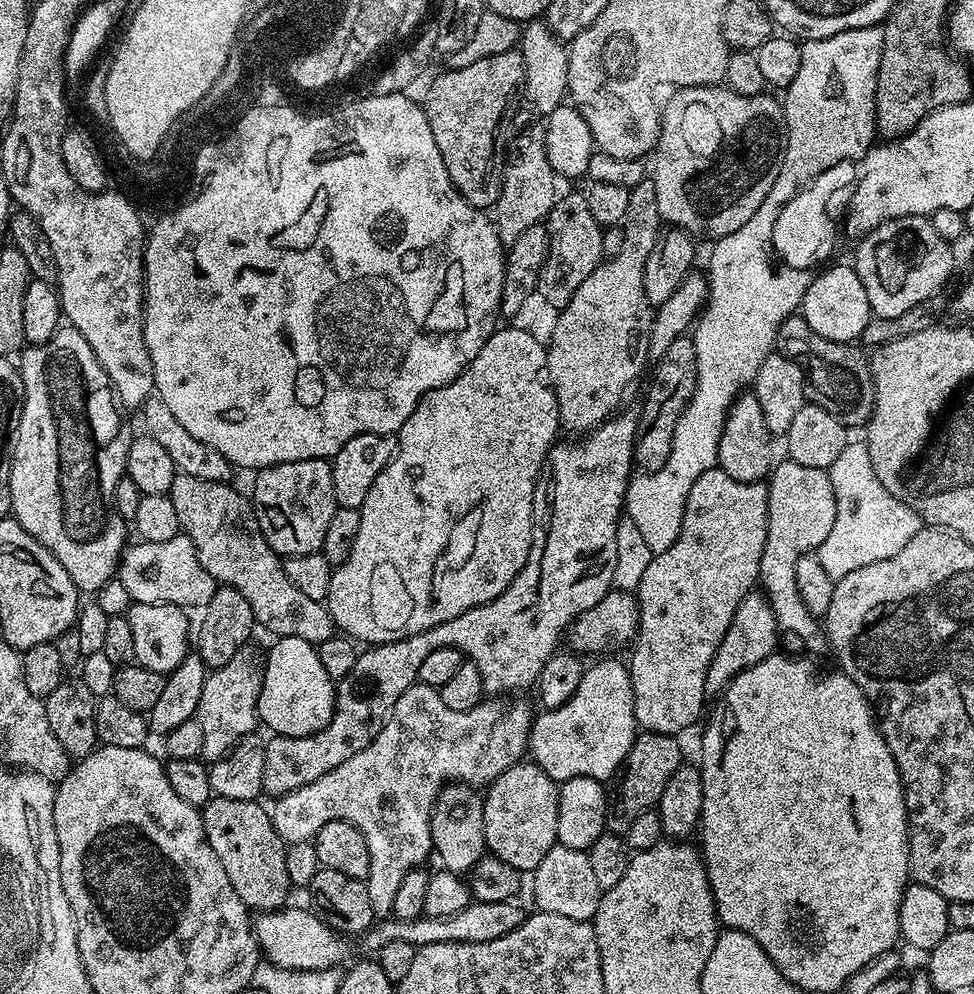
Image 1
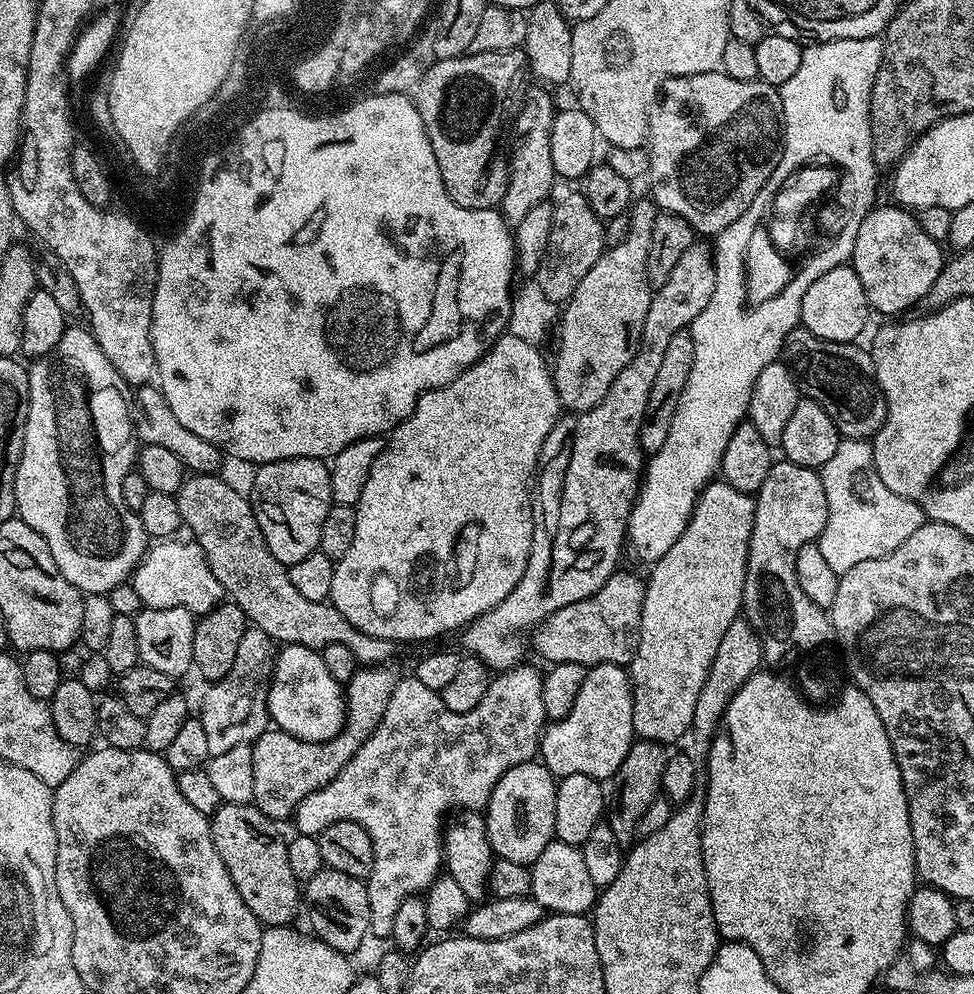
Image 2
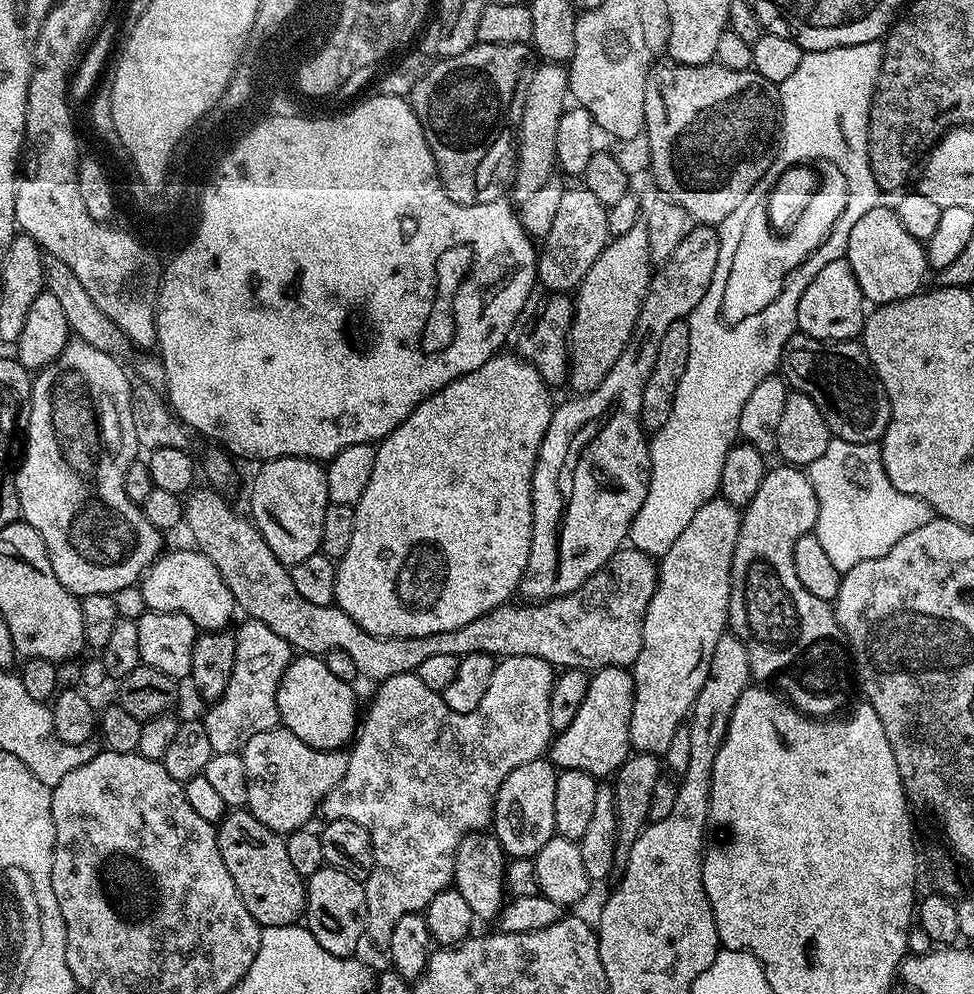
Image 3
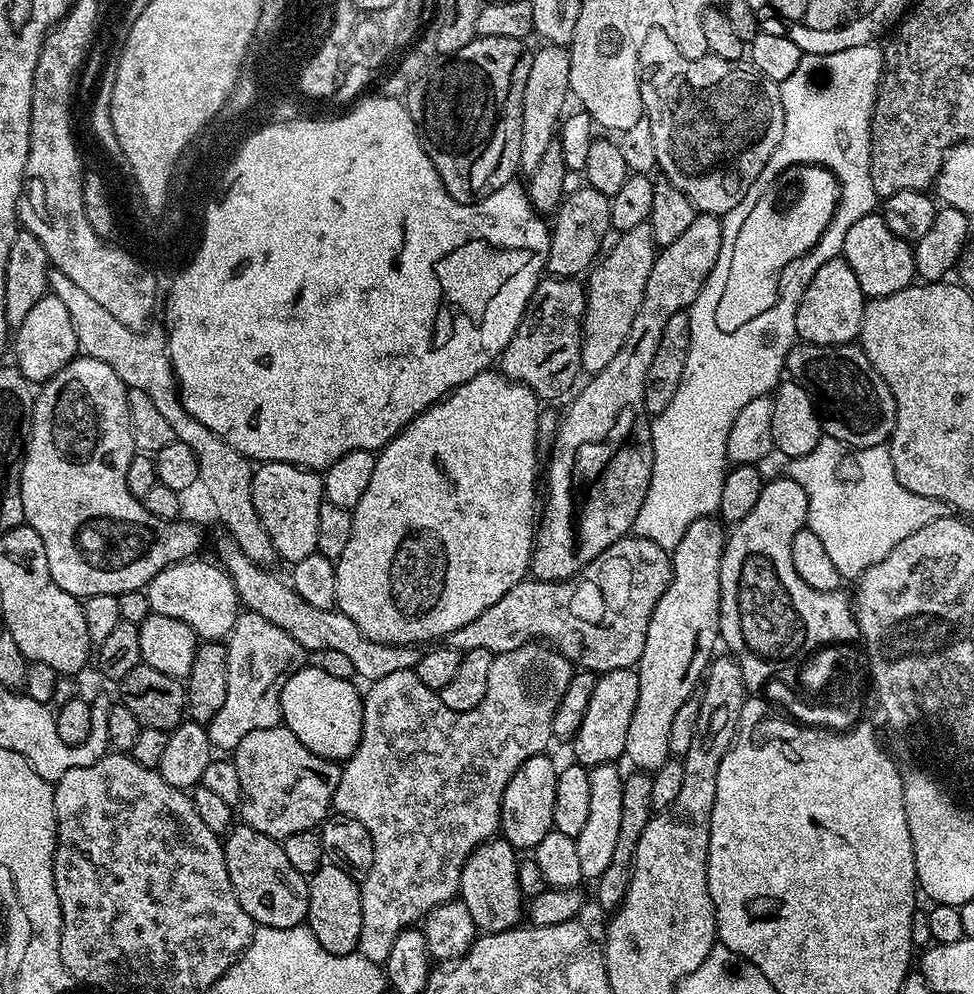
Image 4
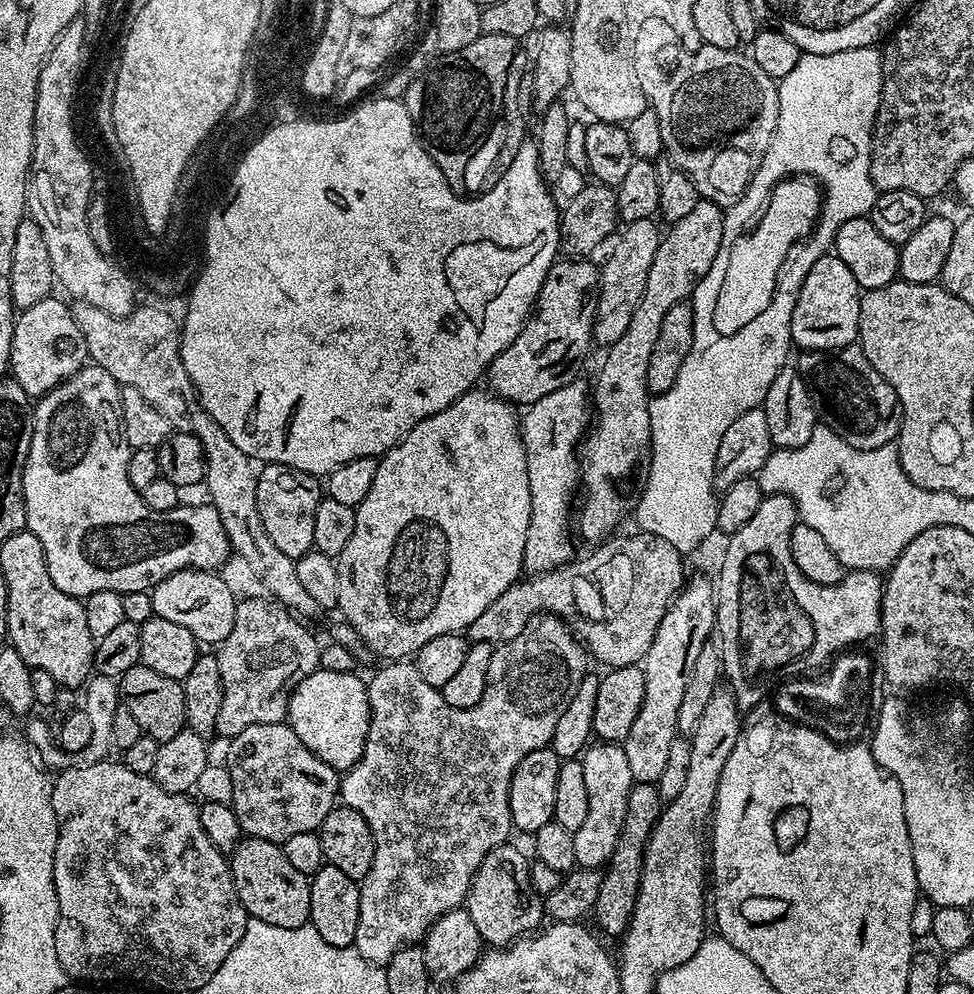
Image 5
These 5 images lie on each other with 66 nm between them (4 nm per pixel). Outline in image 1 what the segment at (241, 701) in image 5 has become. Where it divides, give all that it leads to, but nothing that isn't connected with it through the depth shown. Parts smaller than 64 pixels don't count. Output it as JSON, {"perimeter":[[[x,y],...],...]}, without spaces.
{"perimeter":[[[246,643],[226,662],[226,666],[211,669],[202,686],[202,698],[198,698],[195,719],[202,726],[202,750],[200,756],[211,762],[222,758],[244,736],[253,735],[258,728],[258,698],[264,681],[265,657],[258,649]]]}

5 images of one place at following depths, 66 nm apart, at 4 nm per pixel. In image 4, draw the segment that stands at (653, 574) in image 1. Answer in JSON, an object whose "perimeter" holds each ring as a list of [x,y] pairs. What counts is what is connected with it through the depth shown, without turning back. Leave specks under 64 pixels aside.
{"perimeter":[[[705,518],[694,522],[690,530],[686,530],[682,542],[678,542],[671,553],[672,581],[662,598],[658,598],[658,606],[654,606],[654,614],[646,630],[646,646],[636,672],[638,702],[634,706],[634,718],[630,718],[624,747],[624,756],[633,764],[633,769],[651,774],[669,760],[670,726],[674,722],[674,714],[678,714],[678,709],[687,700],[693,699],[708,665],[714,659],[712,647],[720,640],[720,559],[725,539],[725,525],[719,519]]]}

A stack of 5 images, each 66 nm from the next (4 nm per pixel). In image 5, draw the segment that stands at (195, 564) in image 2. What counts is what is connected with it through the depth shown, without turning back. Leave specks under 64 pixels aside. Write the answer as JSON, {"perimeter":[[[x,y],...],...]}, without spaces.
{"perimeter":[[[183,568],[181,572],[172,572],[151,589],[155,615],[167,618],[177,626],[186,626],[190,634],[201,645],[219,646],[234,630],[234,614],[238,596],[226,581],[212,570]]]}

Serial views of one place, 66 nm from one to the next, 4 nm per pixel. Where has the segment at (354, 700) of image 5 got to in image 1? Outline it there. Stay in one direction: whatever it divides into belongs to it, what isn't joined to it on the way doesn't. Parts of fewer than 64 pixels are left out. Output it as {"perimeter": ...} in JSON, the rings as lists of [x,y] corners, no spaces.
{"perimeter":[[[282,636],[264,662],[264,681],[258,698],[258,720],[277,736],[309,736],[332,721],[336,709],[336,684],[318,659],[316,645],[302,638]]]}

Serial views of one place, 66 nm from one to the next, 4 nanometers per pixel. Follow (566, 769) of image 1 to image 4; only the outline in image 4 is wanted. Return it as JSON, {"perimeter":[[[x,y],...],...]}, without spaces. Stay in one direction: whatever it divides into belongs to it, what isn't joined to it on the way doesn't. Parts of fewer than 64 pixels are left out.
{"perimeter":[[[633,669],[610,670],[597,675],[594,694],[590,694],[590,706],[586,706],[586,718],[582,718],[582,726],[578,726],[570,744],[576,751],[575,759],[585,766],[619,761],[624,756],[626,734],[630,730],[630,718],[634,718],[637,702],[638,678]]]}

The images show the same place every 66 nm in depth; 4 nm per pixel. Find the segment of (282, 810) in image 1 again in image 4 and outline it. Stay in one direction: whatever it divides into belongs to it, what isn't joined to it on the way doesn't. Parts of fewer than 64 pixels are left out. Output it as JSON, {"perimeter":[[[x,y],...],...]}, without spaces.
{"perimeter":[[[529,642],[518,646],[518,650],[510,650],[509,652],[497,652],[492,657],[490,662],[490,682],[486,682],[486,698],[482,698],[482,702],[474,710],[466,710],[465,712],[455,712],[450,710],[450,706],[446,706],[446,702],[442,702],[440,693],[430,690],[430,686],[422,686],[418,674],[414,670],[398,670],[398,674],[389,674],[387,678],[378,678],[371,681],[367,685],[366,691],[363,693],[362,699],[364,701],[364,725],[362,726],[362,738],[358,742],[358,746],[354,750],[354,754],[348,757],[346,763],[343,765],[340,773],[340,781],[338,782],[338,790],[332,799],[332,807],[337,813],[354,818],[358,822],[362,822],[362,826],[366,826],[366,830],[370,830],[370,838],[374,842],[374,866],[370,866],[367,876],[364,877],[360,884],[360,897],[362,898],[362,934],[360,935],[359,953],[365,956],[370,962],[378,965],[383,965],[384,960],[390,954],[390,946],[394,946],[394,938],[398,938],[398,934],[402,934],[402,930],[413,927],[417,922],[423,921],[430,910],[434,910],[438,906],[442,906],[447,900],[457,899],[460,891],[460,879],[462,878],[462,866],[466,862],[466,858],[472,851],[480,844],[485,844],[487,840],[493,839],[500,832],[500,811],[502,810],[502,794],[506,790],[506,786],[510,782],[510,778],[514,774],[514,770],[518,770],[518,766],[522,766],[522,762],[526,762],[526,758],[531,756],[541,755],[545,751],[544,748],[548,744],[548,740],[553,739],[552,723],[554,722],[554,710],[558,710],[558,702],[562,702],[562,694],[566,694],[566,686],[570,686],[570,678],[574,671],[574,665],[571,660],[565,658],[561,652],[556,651],[555,648],[549,646],[544,642]]]}

